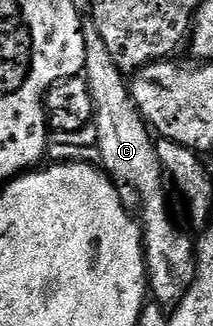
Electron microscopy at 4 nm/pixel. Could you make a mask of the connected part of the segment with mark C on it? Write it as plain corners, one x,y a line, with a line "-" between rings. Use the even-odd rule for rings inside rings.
92,21
83,26
82,32
86,54
84,78
94,98
92,131
98,134
98,155
102,158
100,166
112,181
116,193
120,193
120,201
136,216
142,228
149,294
163,305
176,304
182,300
194,280
195,240
189,239
174,224
170,199
166,196
168,176
162,170
158,144
146,126
136,101
130,96
127,76
118,68
116,61
112,61
112,53
108,53
104,37
100,37

